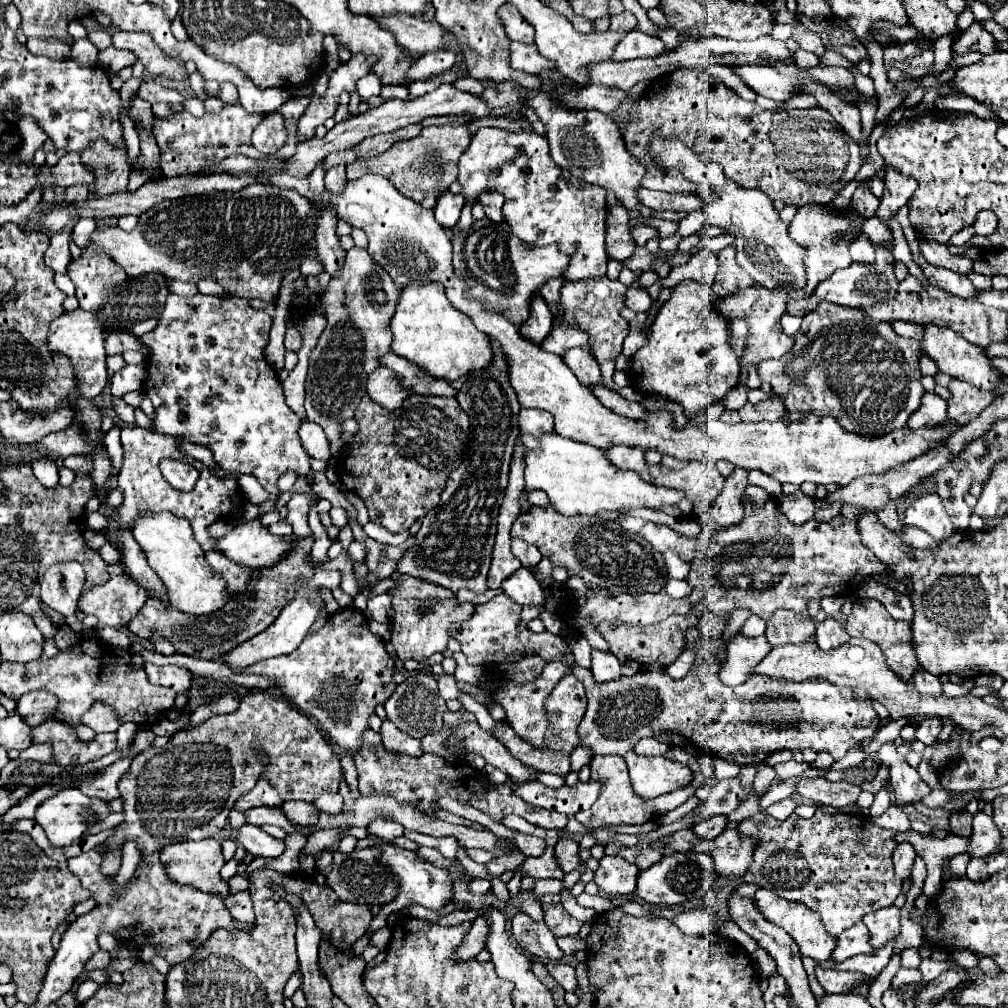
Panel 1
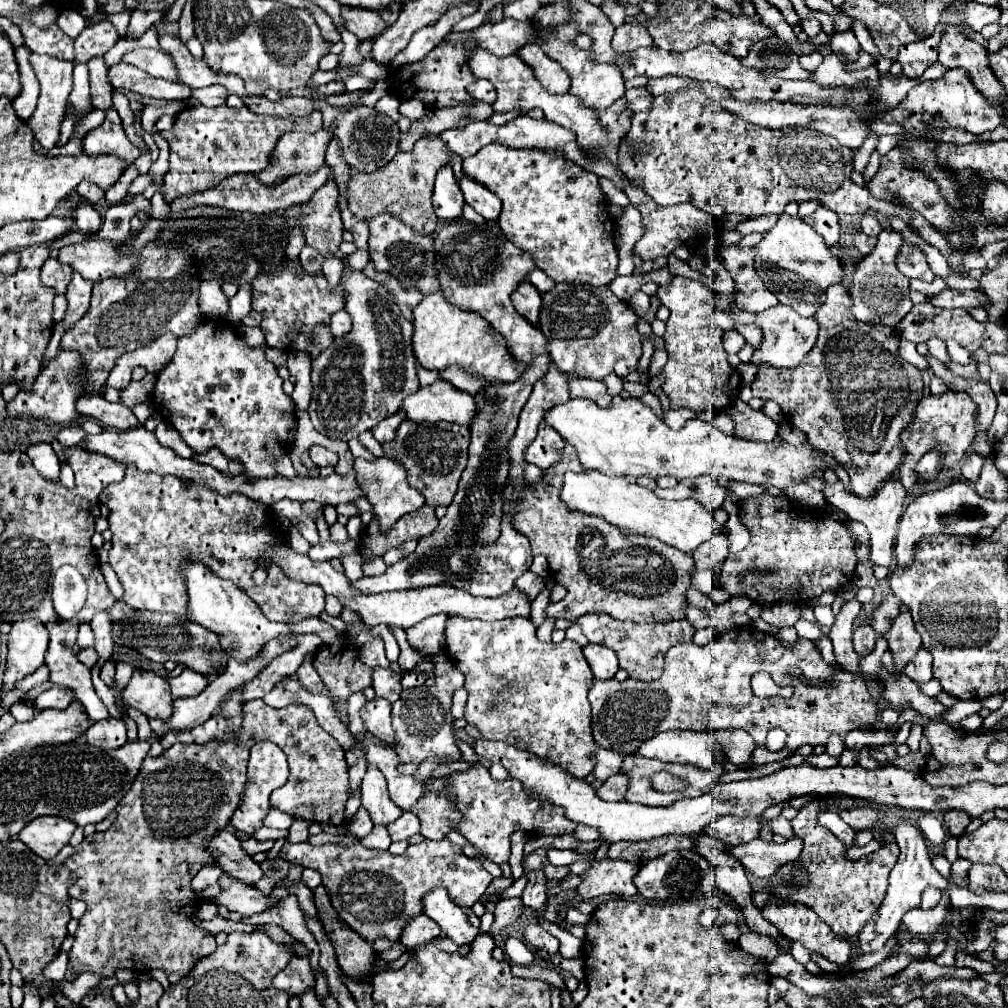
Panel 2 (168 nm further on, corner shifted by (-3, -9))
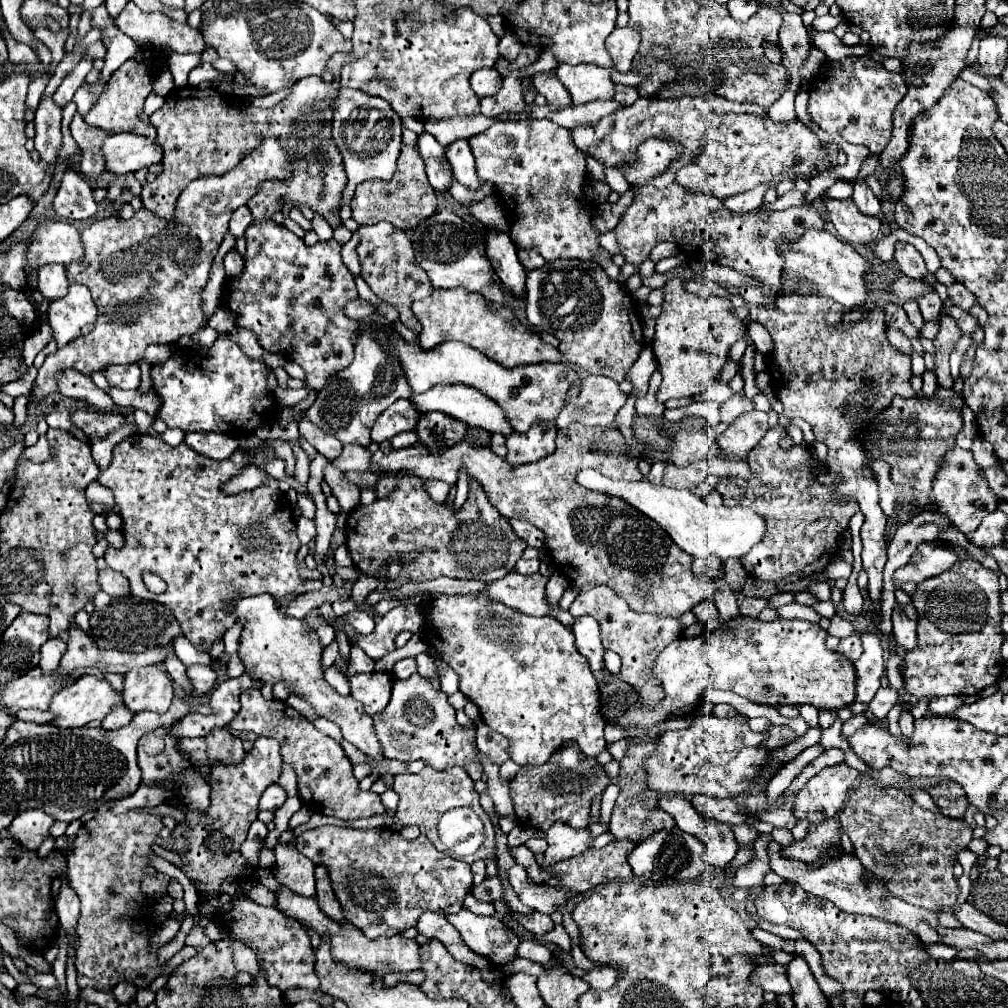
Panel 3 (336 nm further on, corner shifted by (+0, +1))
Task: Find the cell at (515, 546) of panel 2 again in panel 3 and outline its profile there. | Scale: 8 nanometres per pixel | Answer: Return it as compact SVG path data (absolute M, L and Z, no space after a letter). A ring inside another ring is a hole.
M397 472L395 478L397 488L391 494L377 498L369 506L357 506L347 514L347 548L361 574L381 578L379 568L395 560L403 570L397 580L387 580L385 574L385 586L387 590L397 590L407 582L425 582L439 576L465 580L487 578L487 582L493 582L513 570L527 544L513 532L497 508L489 504L483 488L475 480L463 508L457 510L453 504L437 504L431 500L423 478L405 476L405 472ZM411 552L417 552L417 558L407 560Z

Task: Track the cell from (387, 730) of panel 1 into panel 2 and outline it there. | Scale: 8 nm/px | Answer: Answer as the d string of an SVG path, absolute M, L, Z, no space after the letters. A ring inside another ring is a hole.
M376 698L372 702L366 702L366 706L360 710L360 716L362 716L368 732L372 732L374 736L378 736L380 740L384 740L388 744L394 744L396 734L390 724L390 708L392 708L390 702Z

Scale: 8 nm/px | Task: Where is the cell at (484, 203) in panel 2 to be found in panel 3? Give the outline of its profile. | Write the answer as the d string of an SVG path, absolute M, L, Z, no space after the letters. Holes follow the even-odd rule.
M455 140L445 148L445 156L451 164L453 178L461 184L465 184L471 190L479 188L479 176L475 172L475 160L471 154L471 148L467 140Z

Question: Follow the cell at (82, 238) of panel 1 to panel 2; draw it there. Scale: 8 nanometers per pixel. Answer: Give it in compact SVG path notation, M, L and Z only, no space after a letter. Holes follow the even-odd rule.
M84 204L80 208L74 210L72 218L76 220L76 228L84 234L84 236L94 236L98 230L100 230L100 214L94 210L94 206L90 204Z

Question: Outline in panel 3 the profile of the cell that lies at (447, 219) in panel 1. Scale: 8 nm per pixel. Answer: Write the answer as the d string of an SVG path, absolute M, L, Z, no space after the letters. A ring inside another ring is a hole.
M427 132L419 134L417 148L421 152L421 158L425 160L425 172L429 184L439 192L449 190L453 182L453 172L451 172L451 164L445 158L445 148L437 140L433 140L433 136L429 136Z

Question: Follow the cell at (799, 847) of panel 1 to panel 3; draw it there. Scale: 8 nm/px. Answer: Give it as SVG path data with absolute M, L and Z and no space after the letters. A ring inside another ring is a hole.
M845 762L823 768L799 790L795 798L795 816L813 824L821 824L825 818L837 816L845 806L851 782L855 782L857 776L859 772L849 768Z

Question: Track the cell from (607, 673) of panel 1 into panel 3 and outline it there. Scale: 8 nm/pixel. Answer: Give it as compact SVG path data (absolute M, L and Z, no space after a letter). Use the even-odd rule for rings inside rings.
M591 616L575 618L571 632L575 634L575 646L577 646L577 650L589 660L591 670L597 674L605 666L605 662L603 662L605 648L601 644L597 620L591 618Z

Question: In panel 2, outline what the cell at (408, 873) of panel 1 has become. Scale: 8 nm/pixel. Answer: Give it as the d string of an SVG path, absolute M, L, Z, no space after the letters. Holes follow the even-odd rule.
M436 888L422 898L422 912L430 916L458 946L472 944L480 932L480 918L470 908L456 906L444 888Z

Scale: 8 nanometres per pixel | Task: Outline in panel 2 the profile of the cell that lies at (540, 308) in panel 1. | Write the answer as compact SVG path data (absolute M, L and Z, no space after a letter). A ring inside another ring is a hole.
M522 282L520 288L516 288L516 292L512 294L512 302L514 302L514 308L520 310L520 314L528 322L532 322L534 326L538 326L542 296L540 296L540 292L530 282Z

